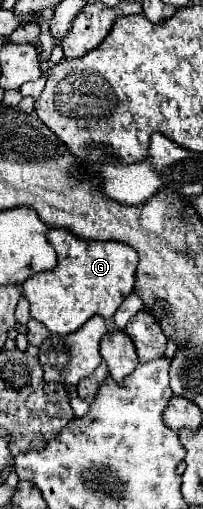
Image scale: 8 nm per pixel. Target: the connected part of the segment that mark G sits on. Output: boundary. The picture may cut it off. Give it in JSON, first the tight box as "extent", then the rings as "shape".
{"extent":[22,228,138,336],"shape":[[[52,228],[48,242],[58,252],[58,266],[52,272],[34,274],[22,284],[30,302],[30,316],[60,336],[76,332],[96,314],[110,320],[122,300],[134,290],[138,266],[136,250],[120,242],[84,240],[64,228]]]}

